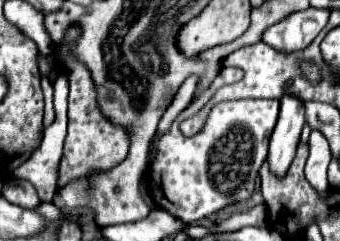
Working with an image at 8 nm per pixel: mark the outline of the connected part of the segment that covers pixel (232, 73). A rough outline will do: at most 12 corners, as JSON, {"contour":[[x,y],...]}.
{"contour":[[222,68],[212,82],[210,92],[220,86],[238,82],[244,72],[240,68]]}

